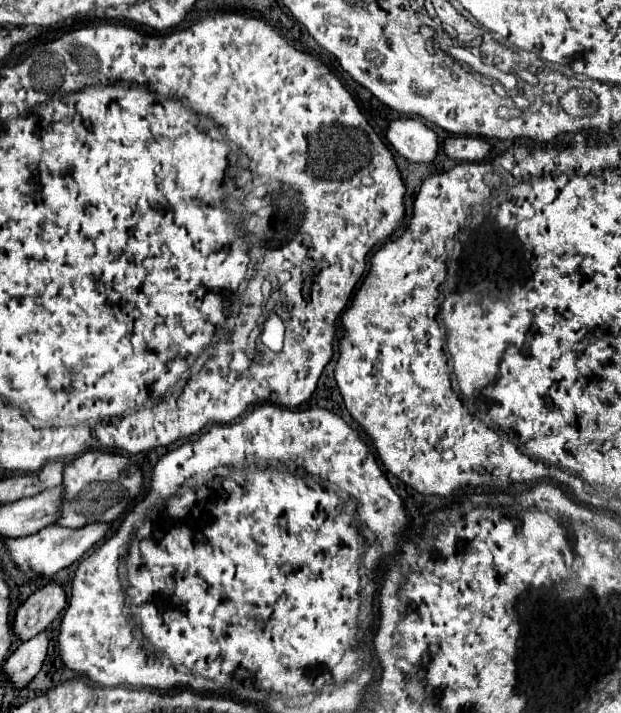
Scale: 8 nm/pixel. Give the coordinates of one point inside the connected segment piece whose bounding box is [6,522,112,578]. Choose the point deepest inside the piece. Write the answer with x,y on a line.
54,547

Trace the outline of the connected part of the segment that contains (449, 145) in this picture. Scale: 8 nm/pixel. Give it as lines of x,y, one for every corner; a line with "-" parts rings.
450,136
444,140
444,152
456,162
482,162
490,154
490,144
476,136

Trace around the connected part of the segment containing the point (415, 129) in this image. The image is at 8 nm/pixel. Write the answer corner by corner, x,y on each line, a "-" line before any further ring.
394,120
386,130
392,148
410,162
432,162
438,154
438,136
420,120

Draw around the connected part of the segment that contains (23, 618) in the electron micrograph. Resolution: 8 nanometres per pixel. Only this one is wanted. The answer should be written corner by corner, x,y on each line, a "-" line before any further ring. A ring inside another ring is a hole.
60,582
40,586
18,610
14,618
14,632
20,640
28,640
46,630
66,606
66,592

